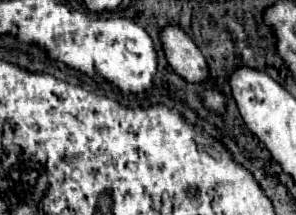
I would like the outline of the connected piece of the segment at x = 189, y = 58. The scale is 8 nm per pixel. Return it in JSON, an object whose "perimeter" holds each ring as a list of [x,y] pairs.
{"perimeter":[[[166,25],[160,31],[162,49],[170,67],[190,83],[206,81],[208,65],[196,43],[178,25]]]}

